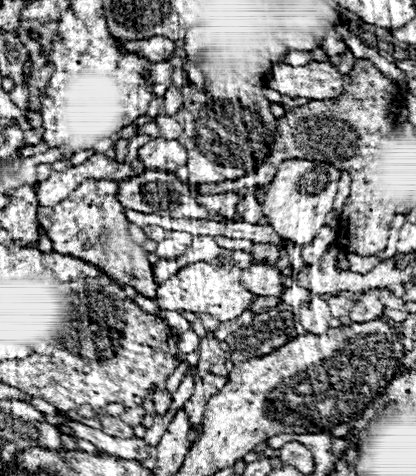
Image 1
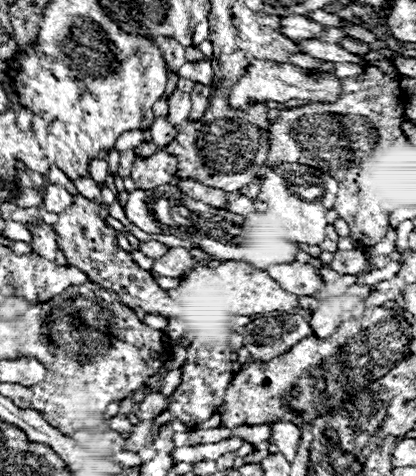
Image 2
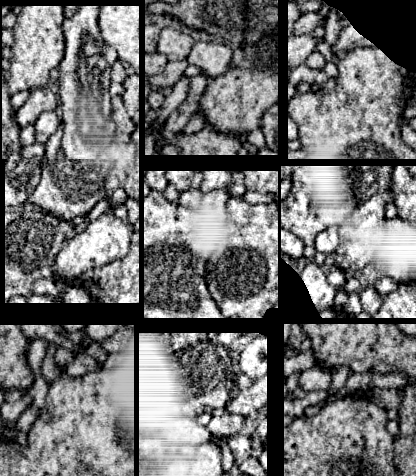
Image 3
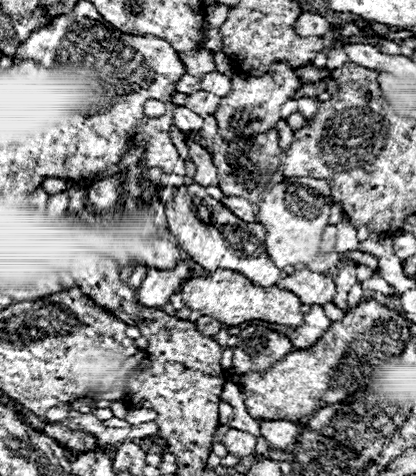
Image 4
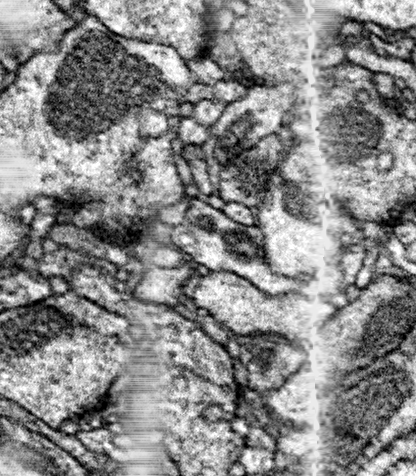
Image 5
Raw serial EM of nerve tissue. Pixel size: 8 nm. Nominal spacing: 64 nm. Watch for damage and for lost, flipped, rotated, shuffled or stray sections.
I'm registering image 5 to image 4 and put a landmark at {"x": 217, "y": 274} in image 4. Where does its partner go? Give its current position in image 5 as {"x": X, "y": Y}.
{"x": 220, "y": 276}

